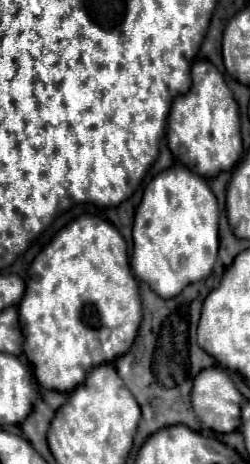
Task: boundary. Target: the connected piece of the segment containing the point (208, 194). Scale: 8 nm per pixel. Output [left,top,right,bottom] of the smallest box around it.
[131,163,219,297]

